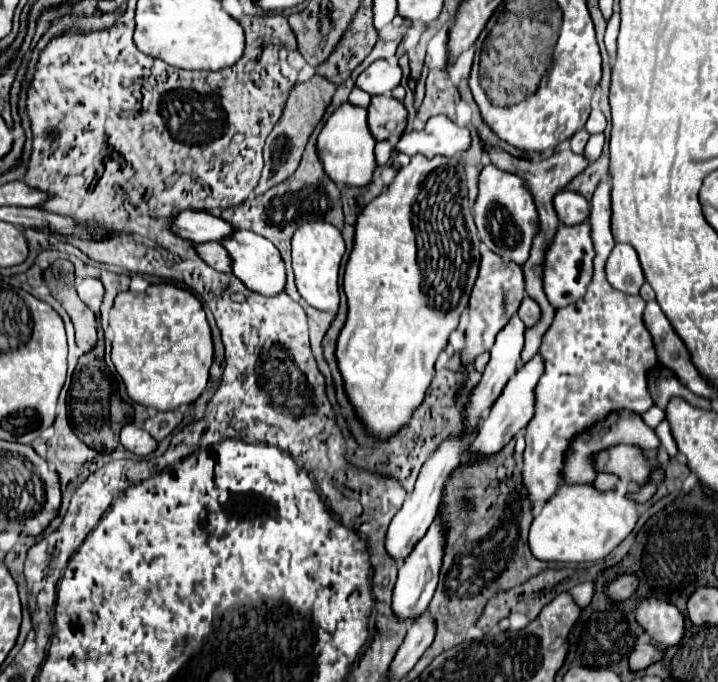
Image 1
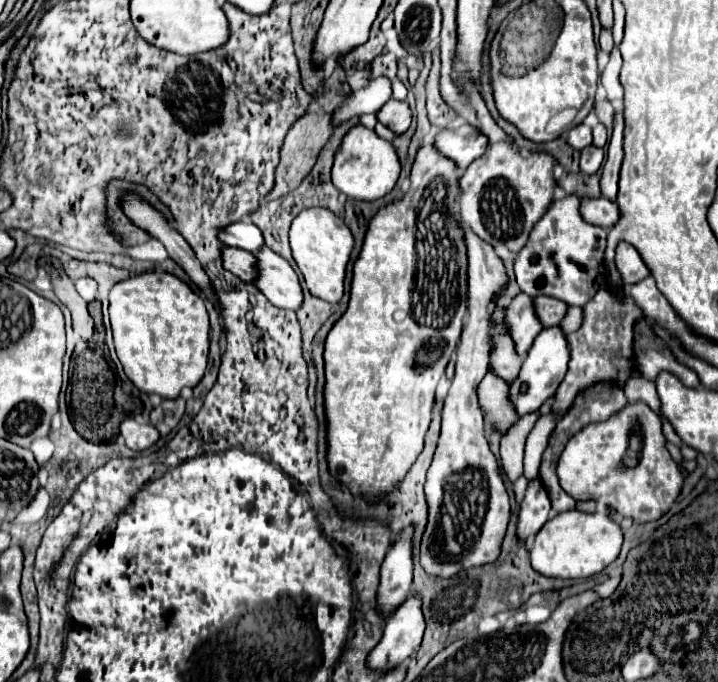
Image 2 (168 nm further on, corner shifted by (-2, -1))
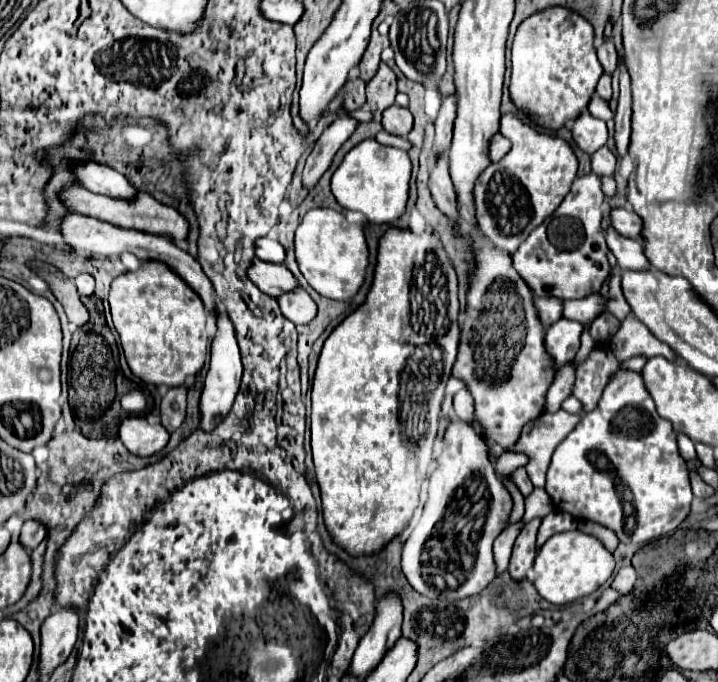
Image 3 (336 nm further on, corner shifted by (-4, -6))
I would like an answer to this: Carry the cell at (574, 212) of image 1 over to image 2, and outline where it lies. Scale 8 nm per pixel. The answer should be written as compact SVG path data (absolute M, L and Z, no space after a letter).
M582 197L580 199L580 215L586 223L598 225L598 227L610 227L618 221L618 205L608 201L608 199L592 199L592 197Z

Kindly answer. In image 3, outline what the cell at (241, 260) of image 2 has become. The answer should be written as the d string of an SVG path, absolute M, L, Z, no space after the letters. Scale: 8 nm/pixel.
M254 260L254 266L250 266L250 280L268 296L276 298L286 292L296 290L300 284L294 278L294 274L284 264Z

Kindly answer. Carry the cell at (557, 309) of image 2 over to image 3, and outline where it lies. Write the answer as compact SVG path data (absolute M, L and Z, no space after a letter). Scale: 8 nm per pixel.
M600 292L588 294L586 298L576 298L570 302L564 302L564 316L566 318L576 318L578 322L586 324L600 316L606 310L608 296L602 296Z

